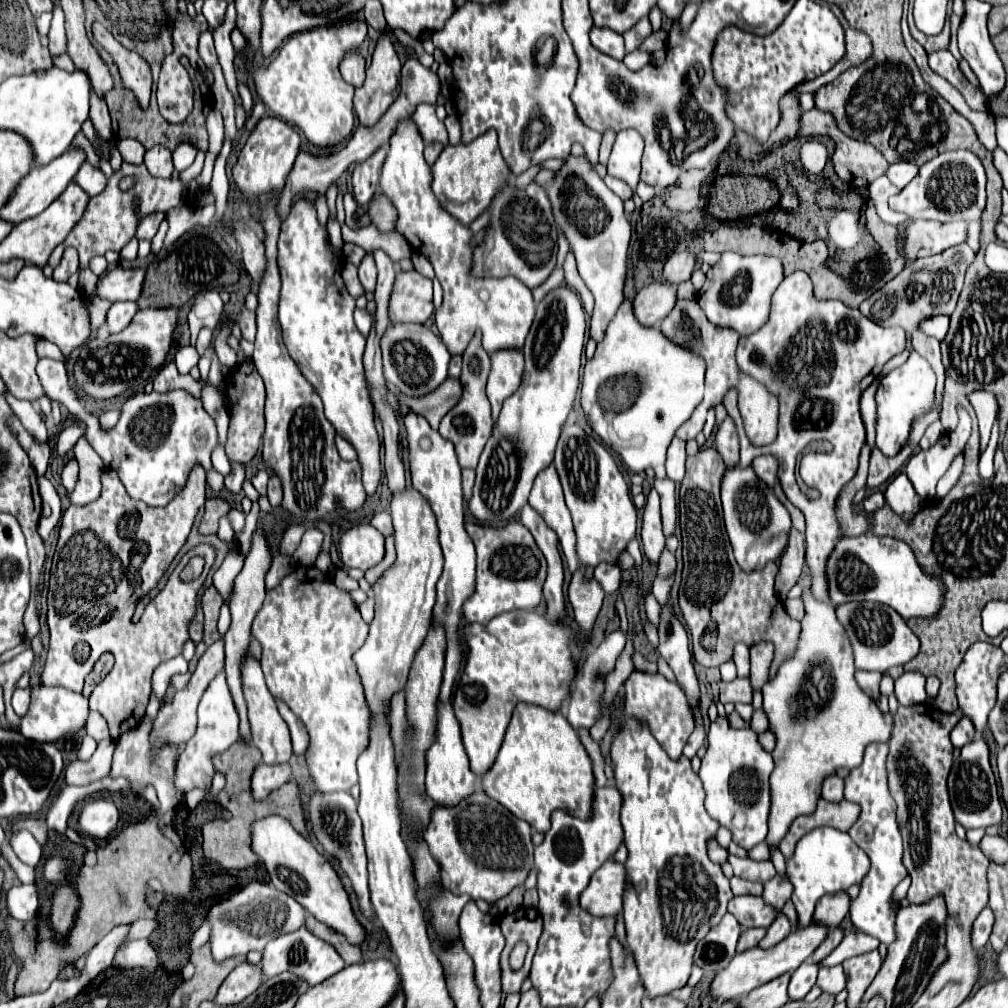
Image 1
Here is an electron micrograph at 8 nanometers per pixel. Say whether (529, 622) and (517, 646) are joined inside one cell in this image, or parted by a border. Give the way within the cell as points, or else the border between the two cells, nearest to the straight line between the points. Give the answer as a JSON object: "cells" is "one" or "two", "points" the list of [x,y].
{"cells":"one","points":[[512,645]]}

